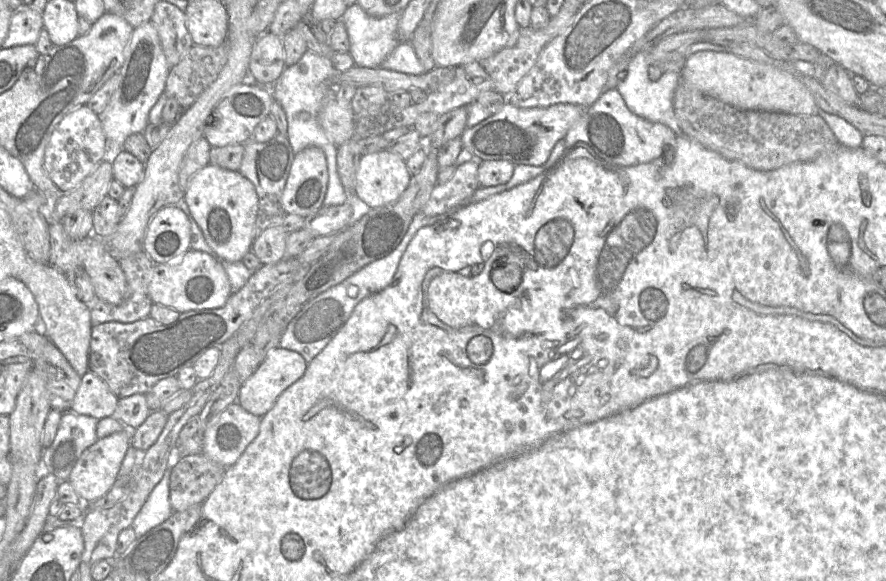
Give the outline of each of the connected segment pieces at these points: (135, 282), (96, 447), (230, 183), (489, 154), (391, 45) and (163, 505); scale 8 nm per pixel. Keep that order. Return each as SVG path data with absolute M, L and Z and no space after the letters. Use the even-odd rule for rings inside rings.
M142 249L119 260L128 285L128 297L119 305L95 300L90 305L92 325L116 321L130 323L147 318L153 301L148 285L152 277L154 262Z
M127 428L98 440L83 451L75 463L68 481L84 503L91 503L110 490L116 479L126 451L131 445L131 431Z
M209 163L191 179L183 199L217 258L229 262L242 261L251 250L258 210L258 196L252 182L239 171Z
M506 101L500 111L460 135L463 148L481 160L508 160L514 165L544 165L556 143L565 138L586 108L570 103L548 107L519 108Z
M357 3L343 13L350 43L348 53L359 67L378 68L400 43L397 37L401 11L382 17L367 14Z
M166 468L160 482L154 487L148 499L133 520L131 527L137 538L165 522L173 510L169 500L169 482L171 470Z

